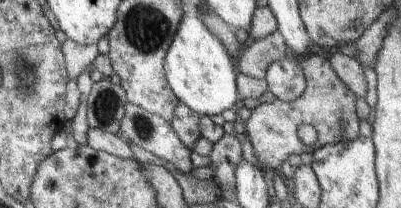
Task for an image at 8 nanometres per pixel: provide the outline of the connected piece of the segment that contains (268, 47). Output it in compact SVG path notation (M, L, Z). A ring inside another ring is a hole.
M277 29L270 36L254 41L251 46L247 47L244 55L239 58L238 66L246 76L263 80L272 63L290 55L287 44Z

